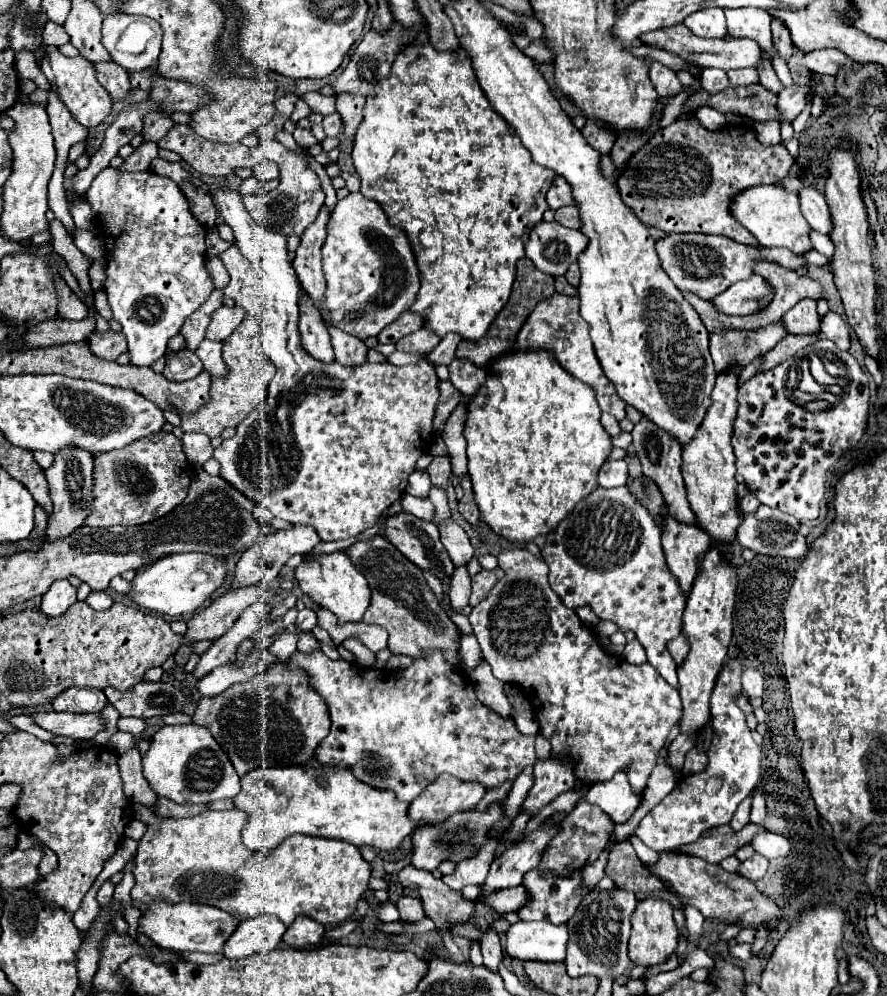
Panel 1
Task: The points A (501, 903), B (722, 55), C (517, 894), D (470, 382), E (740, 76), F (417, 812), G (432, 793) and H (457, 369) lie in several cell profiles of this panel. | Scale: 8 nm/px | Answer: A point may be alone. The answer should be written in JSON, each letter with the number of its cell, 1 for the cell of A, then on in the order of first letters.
{"A":1,"B":2,"C":1,"D":3,"E":4,"F":5,"G":5,"H":3}

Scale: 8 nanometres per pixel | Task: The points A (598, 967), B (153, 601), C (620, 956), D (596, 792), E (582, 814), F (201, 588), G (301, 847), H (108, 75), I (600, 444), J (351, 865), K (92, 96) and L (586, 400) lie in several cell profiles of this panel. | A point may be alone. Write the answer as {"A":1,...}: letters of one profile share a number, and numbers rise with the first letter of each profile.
{"A":1,"B":2,"C":1,"D":3,"E":4,"F":2,"G":5,"H":6,"I":7,"J":5,"K":8,"L":7}

